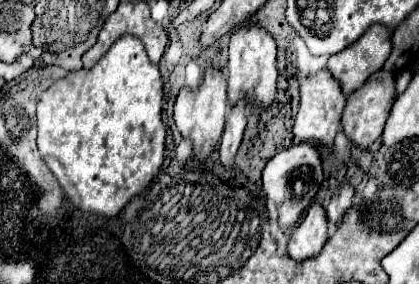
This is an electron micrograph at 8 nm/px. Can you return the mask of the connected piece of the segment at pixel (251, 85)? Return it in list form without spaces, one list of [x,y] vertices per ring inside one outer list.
[[[259,25],[239,27],[229,41],[229,77],[227,77],[227,95],[235,103],[239,97],[255,99],[261,109],[267,109],[277,93],[277,67],[275,67],[275,39],[273,35]]]

